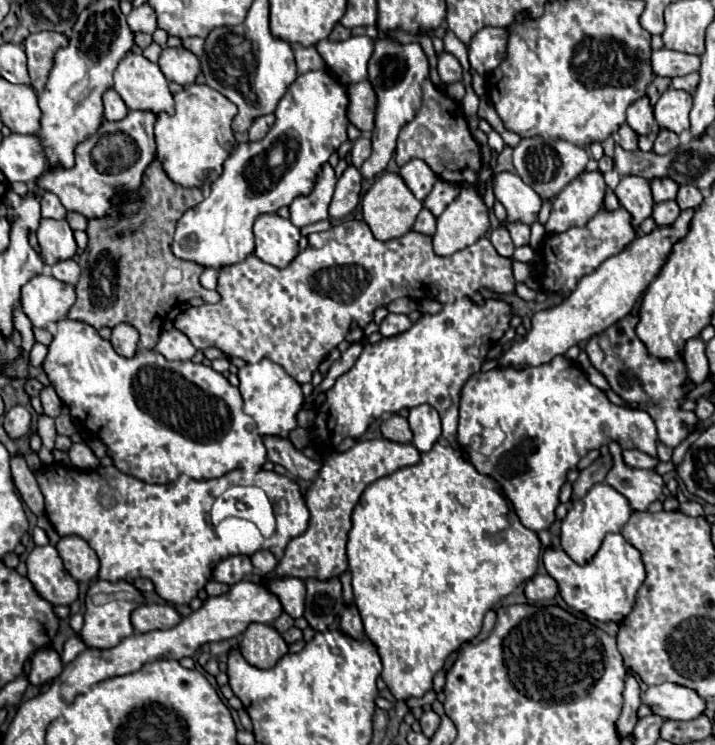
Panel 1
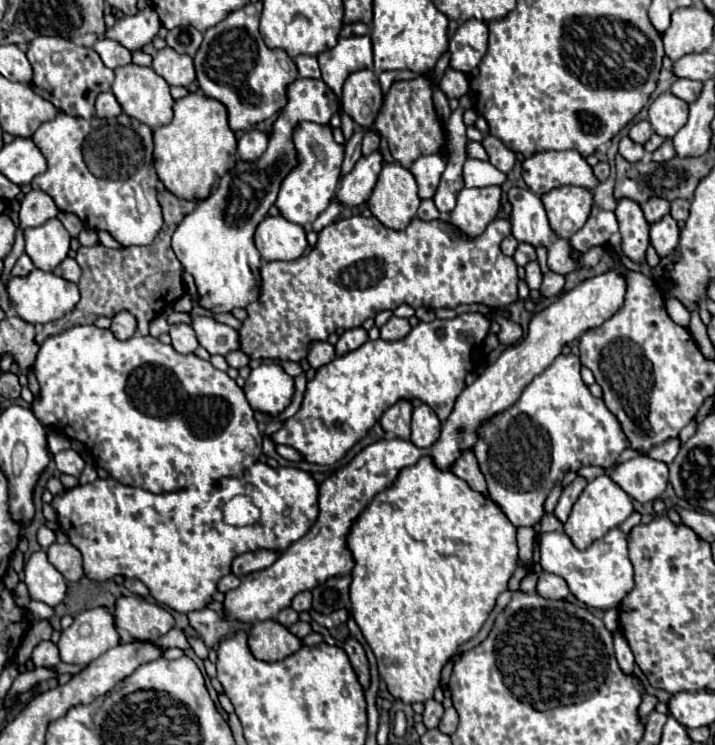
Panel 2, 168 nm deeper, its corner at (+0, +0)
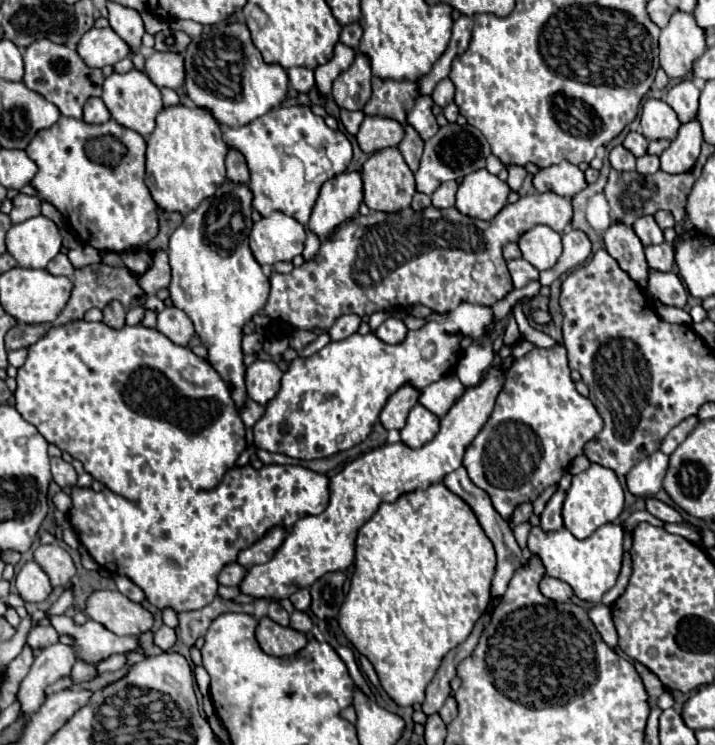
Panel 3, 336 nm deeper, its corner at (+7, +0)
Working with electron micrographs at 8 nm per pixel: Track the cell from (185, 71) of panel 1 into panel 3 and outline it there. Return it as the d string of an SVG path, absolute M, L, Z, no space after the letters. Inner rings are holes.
M153 52L145 62L145 72L159 88L177 90L185 82L183 56L179 52Z

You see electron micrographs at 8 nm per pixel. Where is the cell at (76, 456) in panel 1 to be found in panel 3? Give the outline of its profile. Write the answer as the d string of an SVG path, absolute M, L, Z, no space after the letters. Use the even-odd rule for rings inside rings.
M51 458L51 474L61 488L73 488L77 484L77 472L63 458Z

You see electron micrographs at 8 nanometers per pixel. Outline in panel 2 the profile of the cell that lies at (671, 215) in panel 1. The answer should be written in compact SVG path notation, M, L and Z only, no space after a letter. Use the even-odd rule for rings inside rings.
M670 214L662 216L662 220L658 220L658 224L650 226L650 242L656 248L656 252L660 254L660 258L670 256L676 250L678 234L680 234L678 224Z

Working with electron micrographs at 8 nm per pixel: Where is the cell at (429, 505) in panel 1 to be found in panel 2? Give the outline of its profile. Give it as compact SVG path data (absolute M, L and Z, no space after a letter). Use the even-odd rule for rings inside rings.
M422 456L416 466L404 468L398 474L396 482L388 490L384 490L384 492L380 492L372 498L368 508L350 526L346 546L348 546L348 550L352 552L352 558L354 558L354 568L352 568L352 616L354 616L356 624L360 626L362 636L366 638L368 646L372 648L372 652L378 660L380 678L386 682L388 692L394 698L400 698L406 704L430 700L438 682L440 682L442 666L456 652L456 648L460 644L468 642L470 638L474 638L480 632L488 614L496 606L496 598L508 588L510 578L514 576L514 572L518 568L518 542L516 542L514 524L510 524L510 520L506 520L506 514L502 512L502 508L498 508L498 504L494 504L494 500L486 498L482 492L474 492L466 484L466 480L460 480L450 470L440 470L434 464L432 456Z

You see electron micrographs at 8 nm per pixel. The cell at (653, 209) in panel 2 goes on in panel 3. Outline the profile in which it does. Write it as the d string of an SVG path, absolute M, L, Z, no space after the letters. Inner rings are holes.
M643 216L643 218L639 218L639 220L633 224L633 230L635 230L635 234L639 236L639 240L641 240L643 246L651 246L651 244L661 244L661 242L663 242L663 232L661 232L661 228L657 226L657 222L655 222L653 216Z

